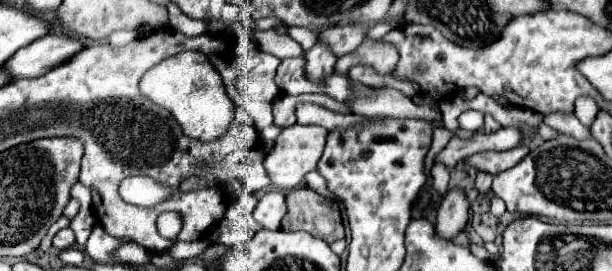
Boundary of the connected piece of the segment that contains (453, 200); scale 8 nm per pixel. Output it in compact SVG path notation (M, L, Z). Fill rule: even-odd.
M449 187L437 211L437 233L443 239L453 239L469 219L469 199L461 187Z

